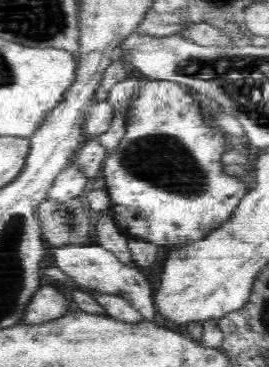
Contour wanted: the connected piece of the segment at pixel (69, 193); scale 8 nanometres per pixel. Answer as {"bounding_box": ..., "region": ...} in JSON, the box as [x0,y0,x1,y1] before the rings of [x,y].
{"bounding_box":[47,162,88,204],"region":[[[68,162],[53,180],[47,196],[49,200],[64,204],[64,202],[76,198],[75,196],[84,194],[86,184],[88,184],[88,177],[74,163]]]}

